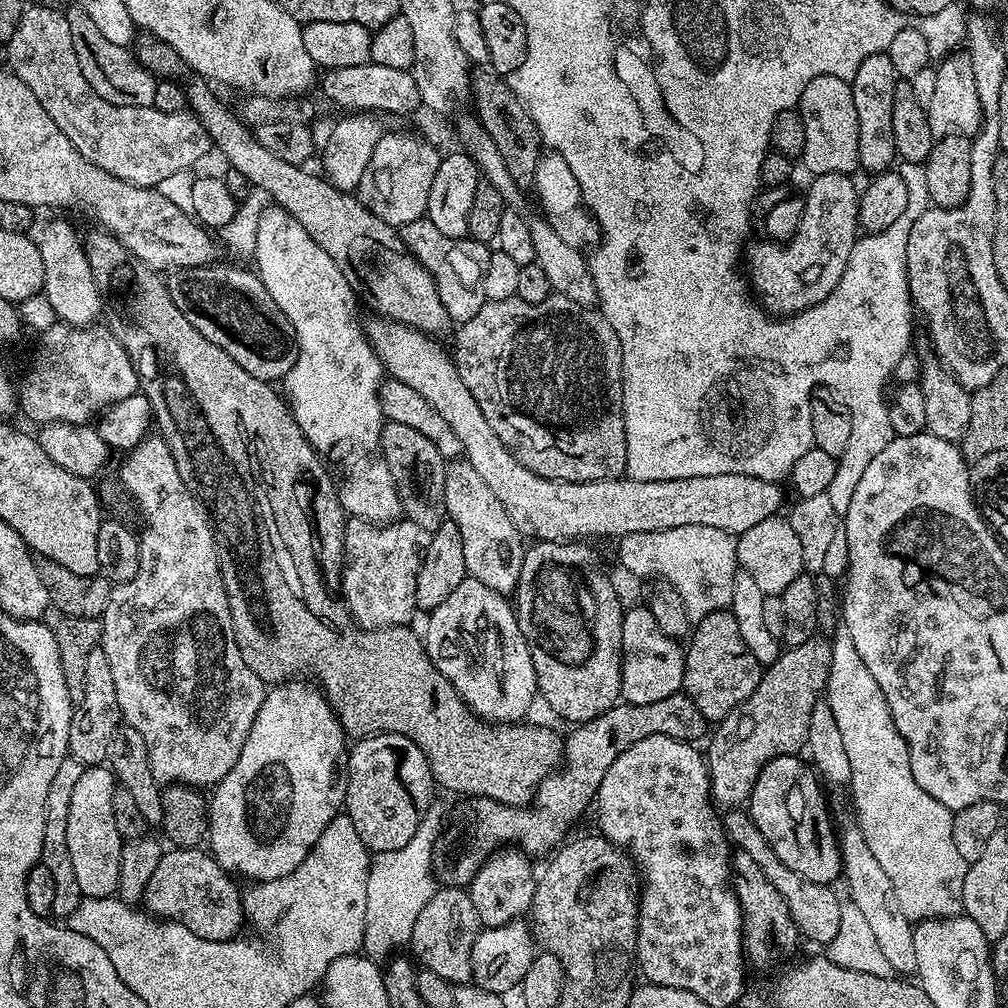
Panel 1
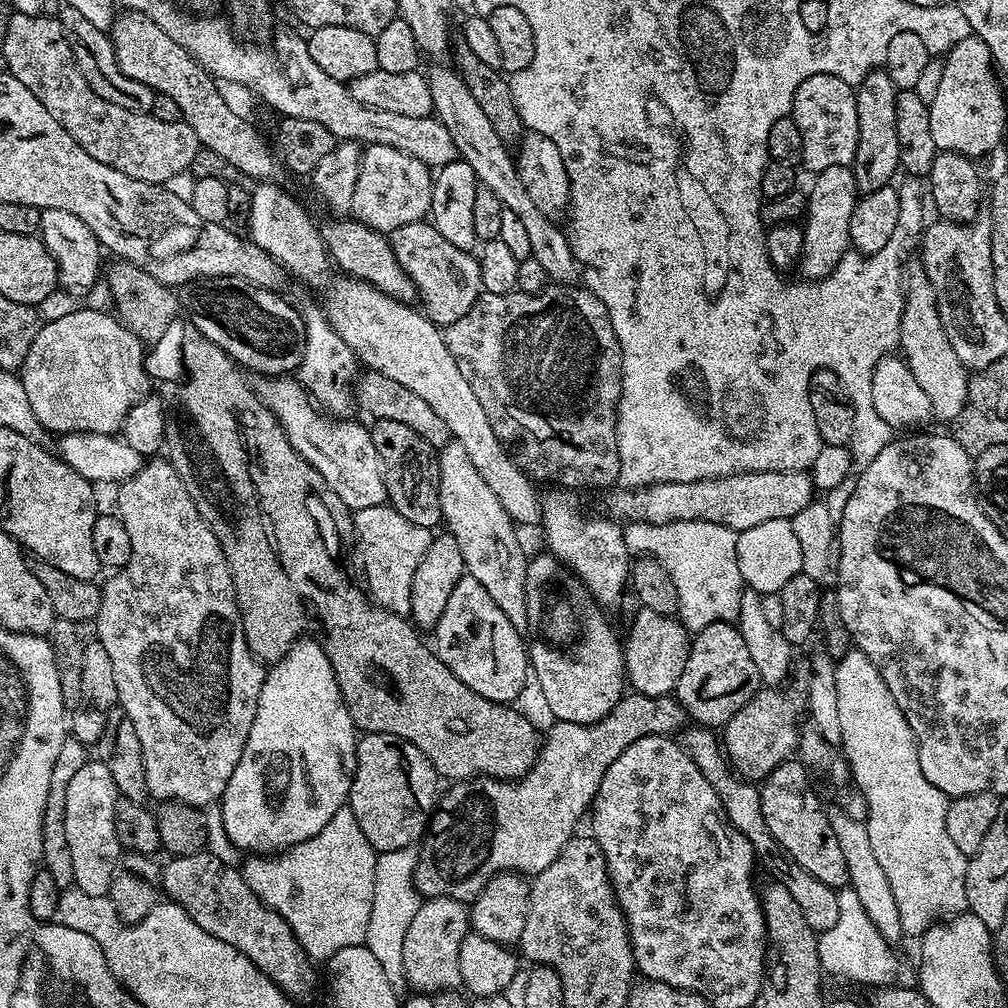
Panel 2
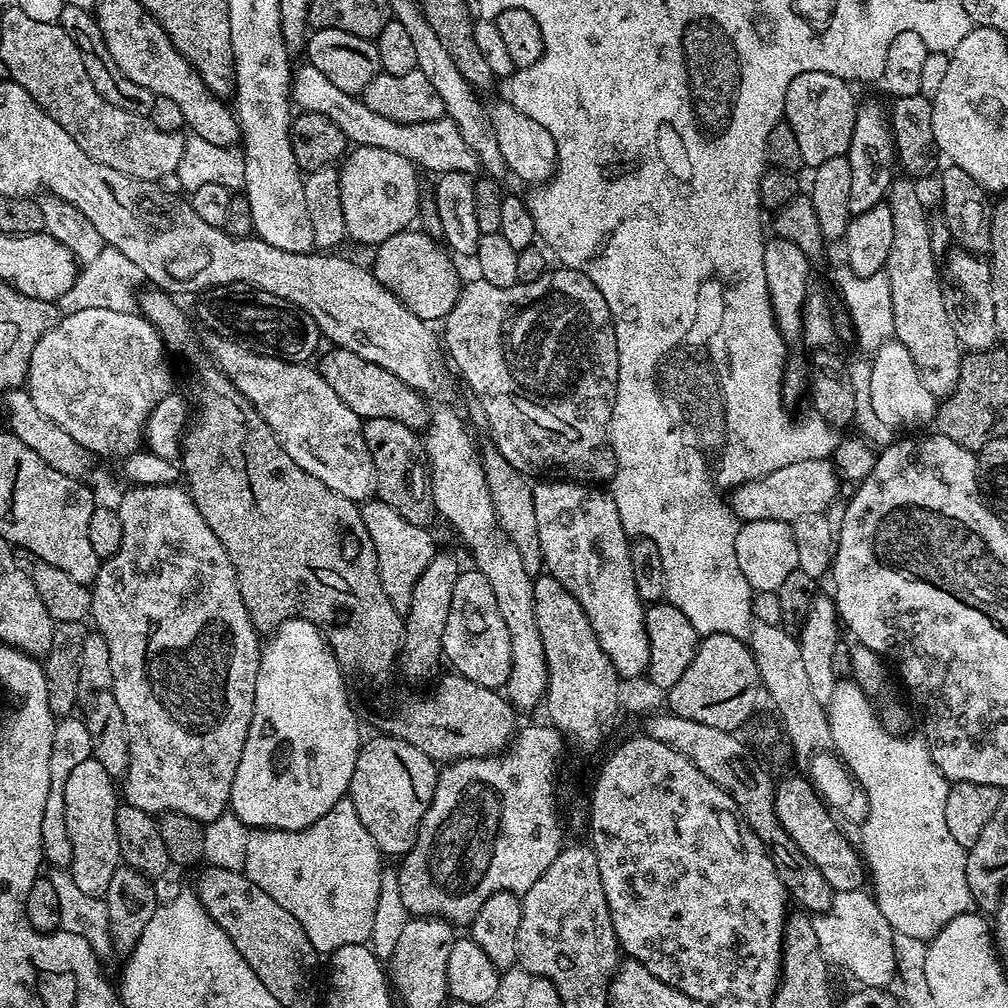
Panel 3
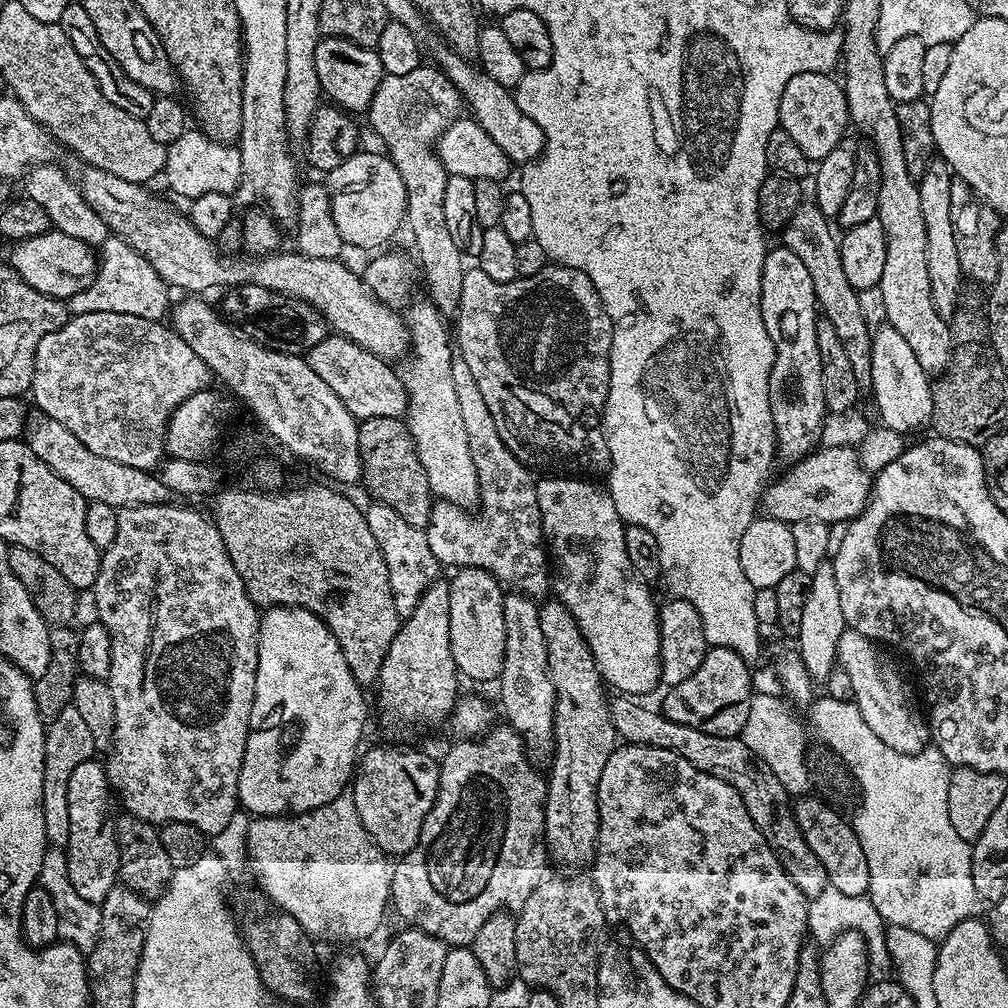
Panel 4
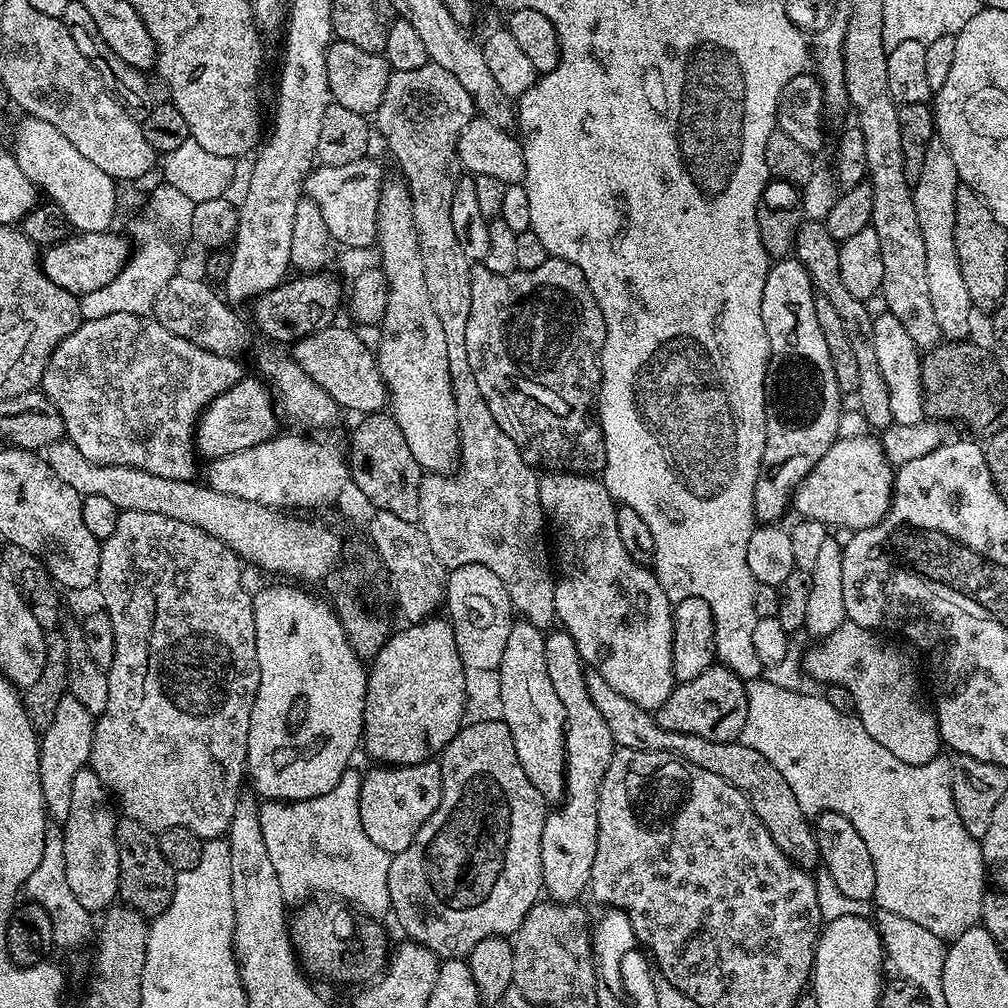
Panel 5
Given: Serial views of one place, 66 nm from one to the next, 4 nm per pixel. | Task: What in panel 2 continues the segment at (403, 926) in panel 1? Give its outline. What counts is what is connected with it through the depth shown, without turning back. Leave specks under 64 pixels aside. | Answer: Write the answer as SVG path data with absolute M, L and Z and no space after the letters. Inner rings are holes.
M415 847L379 853L374 868L374 893L365 944L382 965L396 996L403 997L410 988L402 962L402 947L407 927L420 909L422 900L413 882L419 851Z

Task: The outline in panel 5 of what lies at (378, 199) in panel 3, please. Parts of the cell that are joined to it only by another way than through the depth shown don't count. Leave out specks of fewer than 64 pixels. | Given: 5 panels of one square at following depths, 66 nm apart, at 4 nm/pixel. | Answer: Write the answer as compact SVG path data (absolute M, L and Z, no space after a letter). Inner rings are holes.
M373 158L346 162L346 166L334 166L333 164L320 164L313 167L312 171L304 178L303 195L322 210L322 216L326 218L326 226L330 234L334 234L337 245L348 248L372 248L376 242L376 227L378 226L378 198L386 183L384 168Z

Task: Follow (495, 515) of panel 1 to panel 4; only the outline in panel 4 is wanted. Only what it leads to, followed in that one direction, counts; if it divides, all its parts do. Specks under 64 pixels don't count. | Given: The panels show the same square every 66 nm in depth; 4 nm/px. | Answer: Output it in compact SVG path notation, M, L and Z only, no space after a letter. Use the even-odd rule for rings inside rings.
M431 299L415 300L406 308L410 355L403 361L404 368L399 369L400 380L408 395L406 423L414 438L422 470L426 470L433 497L472 510L479 505L480 487L474 458L470 458L462 406L458 406L458 390L454 390L454 340L449 325L448 328L444 325L445 317ZM509 591L504 597L502 606L502 622L506 622L506 650L502 670L498 677L500 684L500 704L504 707L507 727L514 729L524 740L525 747L531 755L549 755L554 746L554 718L556 717L556 691L548 669L546 654L546 638L542 638L542 622L540 621L540 604L523 592Z

